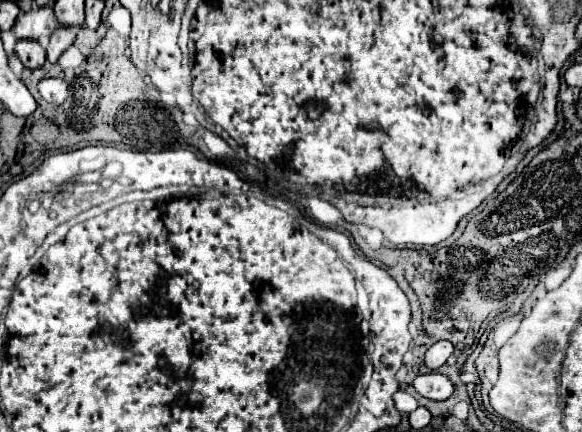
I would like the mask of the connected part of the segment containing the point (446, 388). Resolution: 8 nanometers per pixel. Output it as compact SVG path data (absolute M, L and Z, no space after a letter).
M429 373L429 375L419 375L413 381L413 387L417 389L419 395L433 399L433 401L445 401L453 393L453 385L445 375L439 373Z

